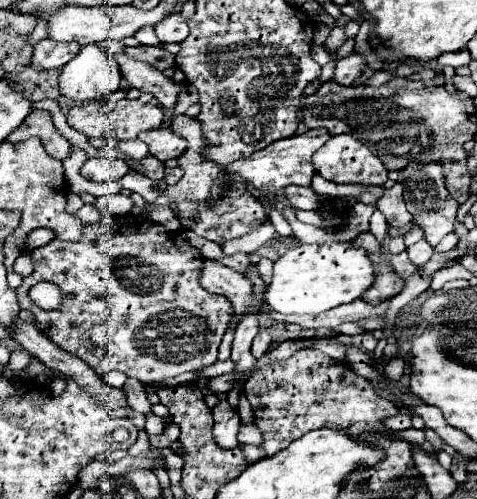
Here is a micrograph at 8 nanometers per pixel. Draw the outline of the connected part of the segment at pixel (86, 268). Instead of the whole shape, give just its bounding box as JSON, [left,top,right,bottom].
[16,216,232,384]

